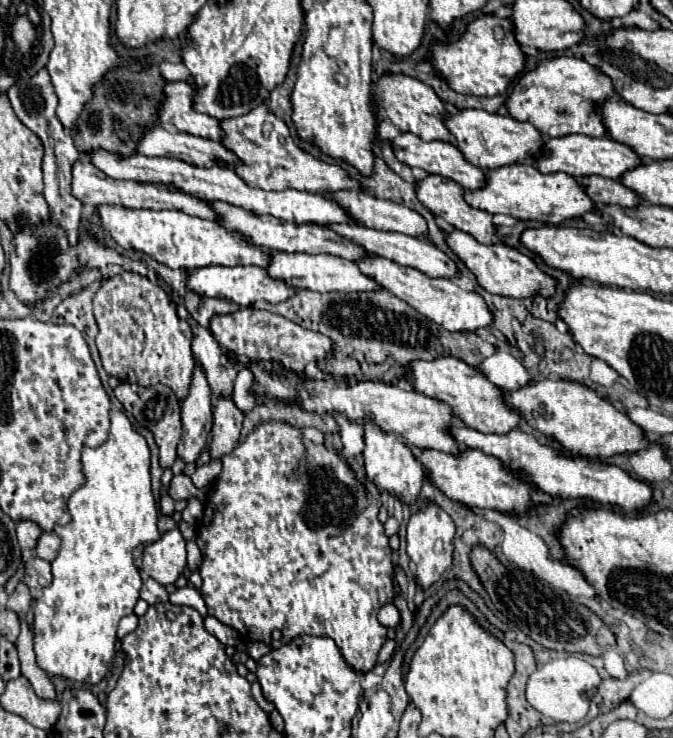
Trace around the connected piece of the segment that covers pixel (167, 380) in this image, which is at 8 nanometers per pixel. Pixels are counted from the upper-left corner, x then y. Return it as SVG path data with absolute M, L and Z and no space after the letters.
M125 271L99 287L93 299L93 311L99 325L97 349L107 375L141 387L165 383L177 395L177 401L185 399L195 367L191 327L177 317L177 311L171 307L171 299L163 289L141 275Z

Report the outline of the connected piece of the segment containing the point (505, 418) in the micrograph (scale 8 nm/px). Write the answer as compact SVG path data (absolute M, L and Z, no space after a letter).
M451 355L433 359L433 361L417 359L417 363L409 363L409 371L405 371L403 379L407 383L415 385L413 387L415 391L419 391L431 399L447 403L453 409L453 415L461 423L465 423L467 427L473 427L481 433L507 433L507 431L515 429L521 421L521 417L505 405L501 389L497 389L493 383L489 383L485 379L485 375L481 375L479 371L475 371L461 359L455 359Z

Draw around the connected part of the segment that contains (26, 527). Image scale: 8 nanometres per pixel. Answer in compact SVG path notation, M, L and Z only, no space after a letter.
M33 521L17 523L17 539L19 539L19 545L23 551L33 551L39 535L41 535L41 529Z

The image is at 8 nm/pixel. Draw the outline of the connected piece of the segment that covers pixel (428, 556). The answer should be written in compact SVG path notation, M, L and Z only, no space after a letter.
M427 505L411 515L407 523L407 555L415 565L415 577L421 589L429 589L449 567L453 567L453 535L455 523L437 505Z

